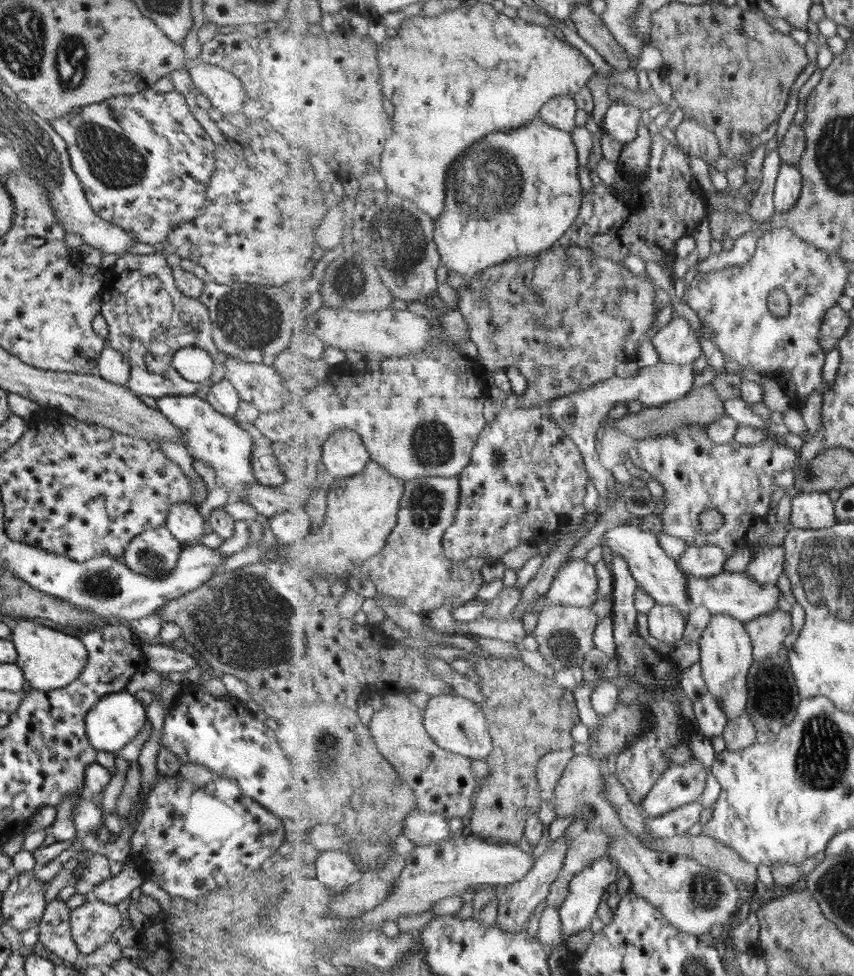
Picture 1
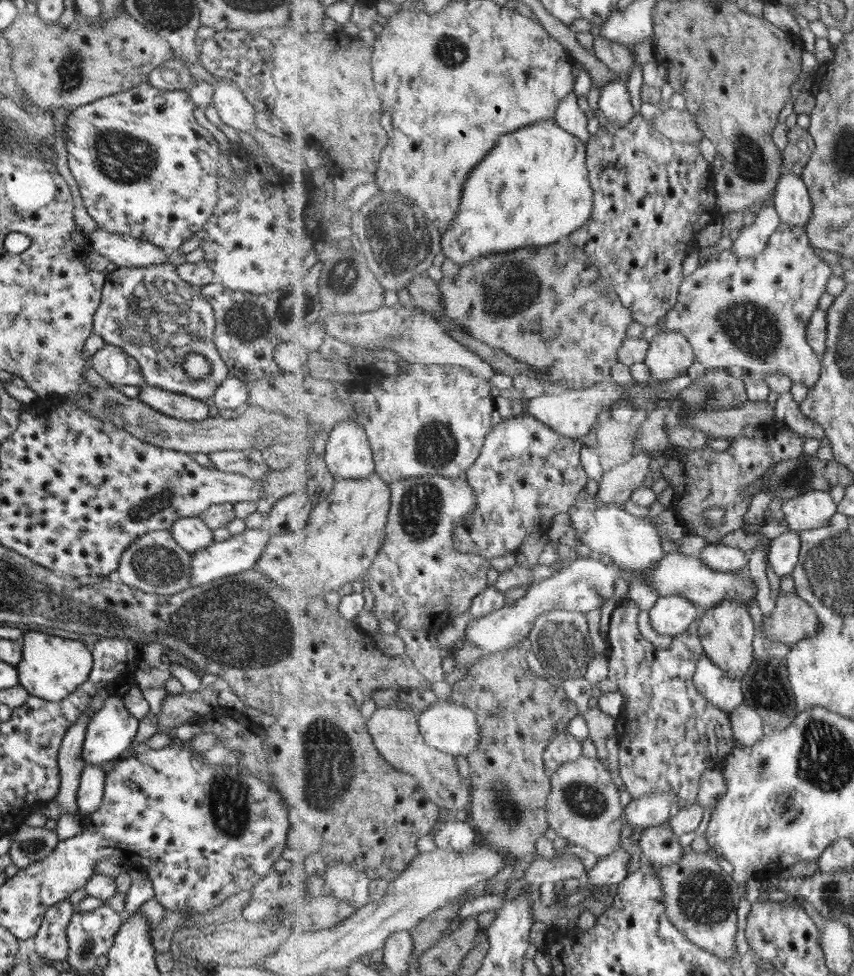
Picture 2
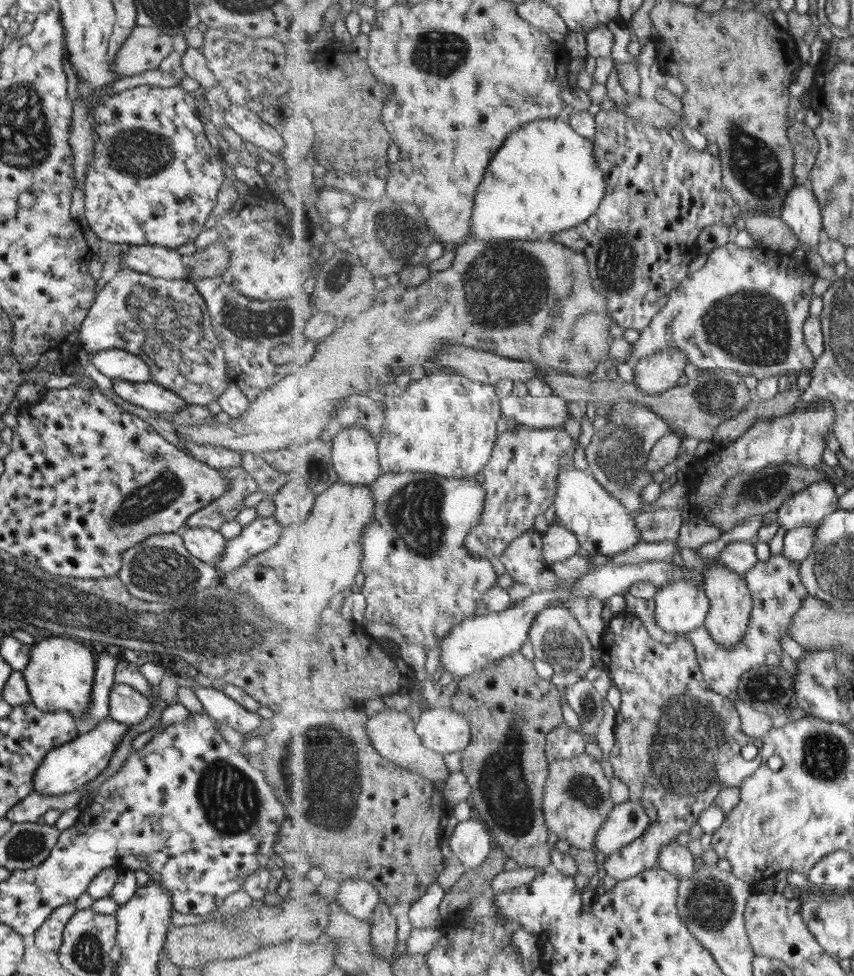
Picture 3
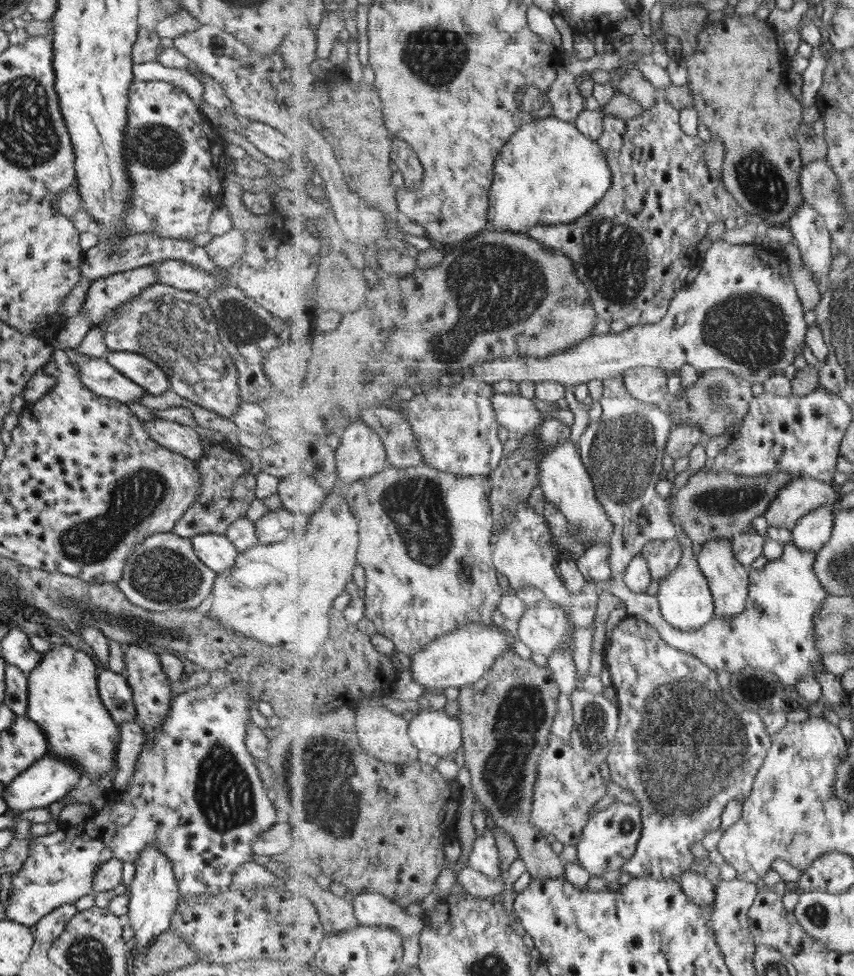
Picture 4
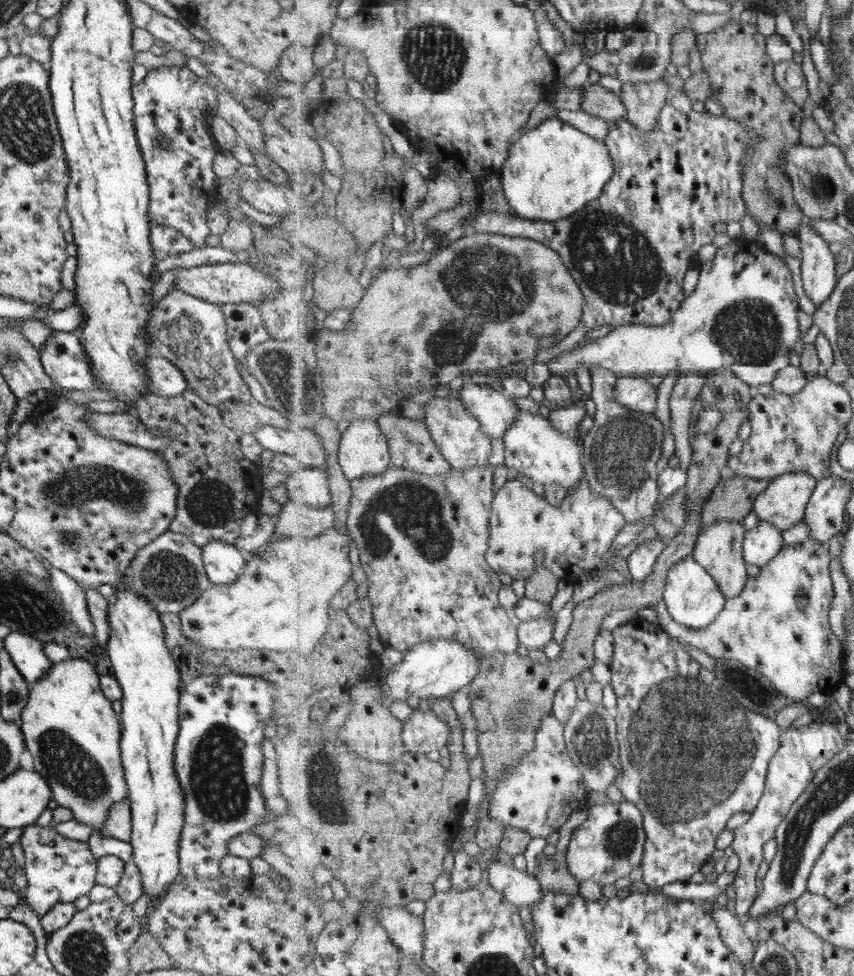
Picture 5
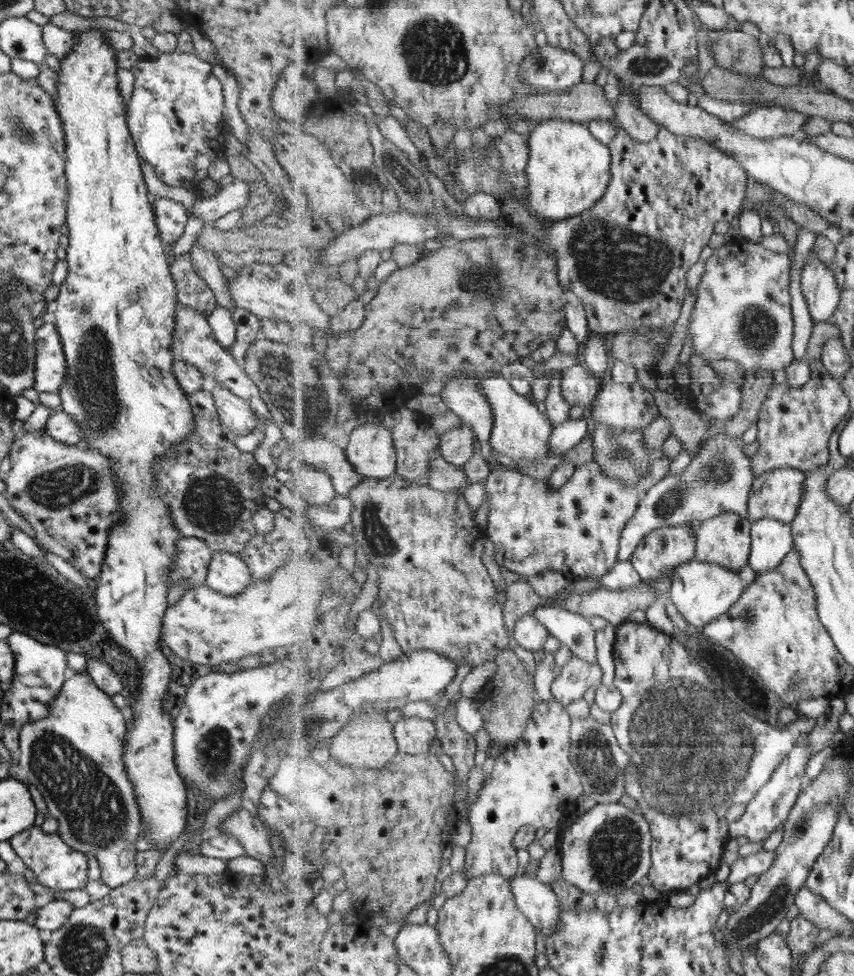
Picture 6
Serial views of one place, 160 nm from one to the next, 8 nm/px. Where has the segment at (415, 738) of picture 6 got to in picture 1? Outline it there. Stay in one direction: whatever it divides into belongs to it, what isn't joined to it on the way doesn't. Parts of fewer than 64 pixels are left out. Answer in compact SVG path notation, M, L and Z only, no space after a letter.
M447 693L430 696L424 710L424 723L433 740L445 750L475 760L485 760L493 750L492 733L488 718L481 705L468 697Z

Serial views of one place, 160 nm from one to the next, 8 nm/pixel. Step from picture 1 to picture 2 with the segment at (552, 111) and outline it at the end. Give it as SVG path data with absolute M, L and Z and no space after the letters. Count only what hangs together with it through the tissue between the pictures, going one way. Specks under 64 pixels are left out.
M571 92L567 98L557 106L557 113L553 120L557 121L565 130L577 135L587 146L590 141L589 119L583 108L577 104L577 93Z

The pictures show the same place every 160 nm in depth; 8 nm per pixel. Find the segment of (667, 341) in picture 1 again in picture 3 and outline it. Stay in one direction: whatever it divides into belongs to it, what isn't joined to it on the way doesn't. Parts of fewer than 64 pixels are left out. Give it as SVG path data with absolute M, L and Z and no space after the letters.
M665 348L652 356L641 359L633 368L636 378L633 382L647 394L659 394L677 387L679 378L686 375L686 368L689 364L689 355L680 348Z

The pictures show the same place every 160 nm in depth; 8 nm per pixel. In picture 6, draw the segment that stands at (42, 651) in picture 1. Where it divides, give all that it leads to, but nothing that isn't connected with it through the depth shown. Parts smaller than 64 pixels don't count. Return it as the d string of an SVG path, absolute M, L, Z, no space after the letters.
M84 671L68 673L45 718L26 722L18 729L18 769L43 797L48 817L57 819L56 836L73 850L85 856L93 855L100 868L99 879L111 889L134 878L135 853L138 851L133 843L142 831L122 759L128 729L124 711L117 709L110 697L99 690Z

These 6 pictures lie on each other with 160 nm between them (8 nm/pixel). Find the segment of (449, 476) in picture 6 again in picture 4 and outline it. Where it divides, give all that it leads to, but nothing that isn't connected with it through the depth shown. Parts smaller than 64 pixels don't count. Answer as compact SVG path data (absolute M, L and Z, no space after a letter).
M384 406L362 409L362 421L381 436L388 453L388 463L397 468L425 464L423 453L417 448L417 438L410 422L401 414Z

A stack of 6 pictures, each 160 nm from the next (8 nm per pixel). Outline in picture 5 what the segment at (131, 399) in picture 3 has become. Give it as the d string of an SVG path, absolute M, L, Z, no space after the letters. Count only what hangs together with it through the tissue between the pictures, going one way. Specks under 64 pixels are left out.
M52 330L41 346L38 355L43 373L60 389L91 390L101 386L82 348L75 334L57 330Z

